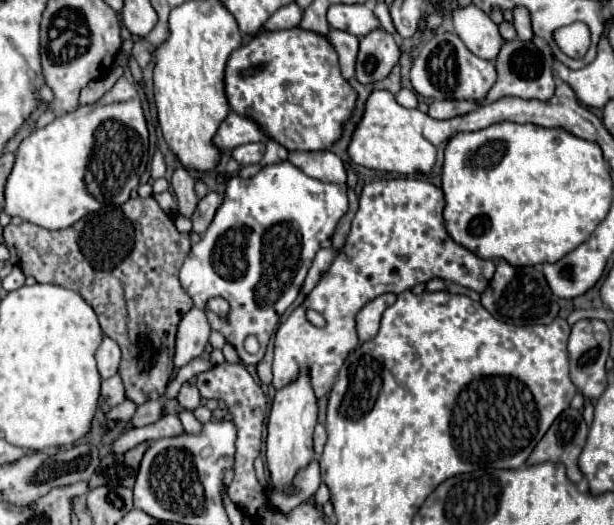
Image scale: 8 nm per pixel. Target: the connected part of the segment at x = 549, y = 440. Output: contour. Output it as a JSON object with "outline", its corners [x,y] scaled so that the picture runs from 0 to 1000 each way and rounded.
{"outline":[[[923,775],[894,813],[888,832],[875,844],[858,886],[875,886],[888,878],[917,882],[923,890],[923,909],[933,920],[950,912],[950,901],[940,890],[940,870],[956,836],[956,810],[946,794],[946,783]]]}

